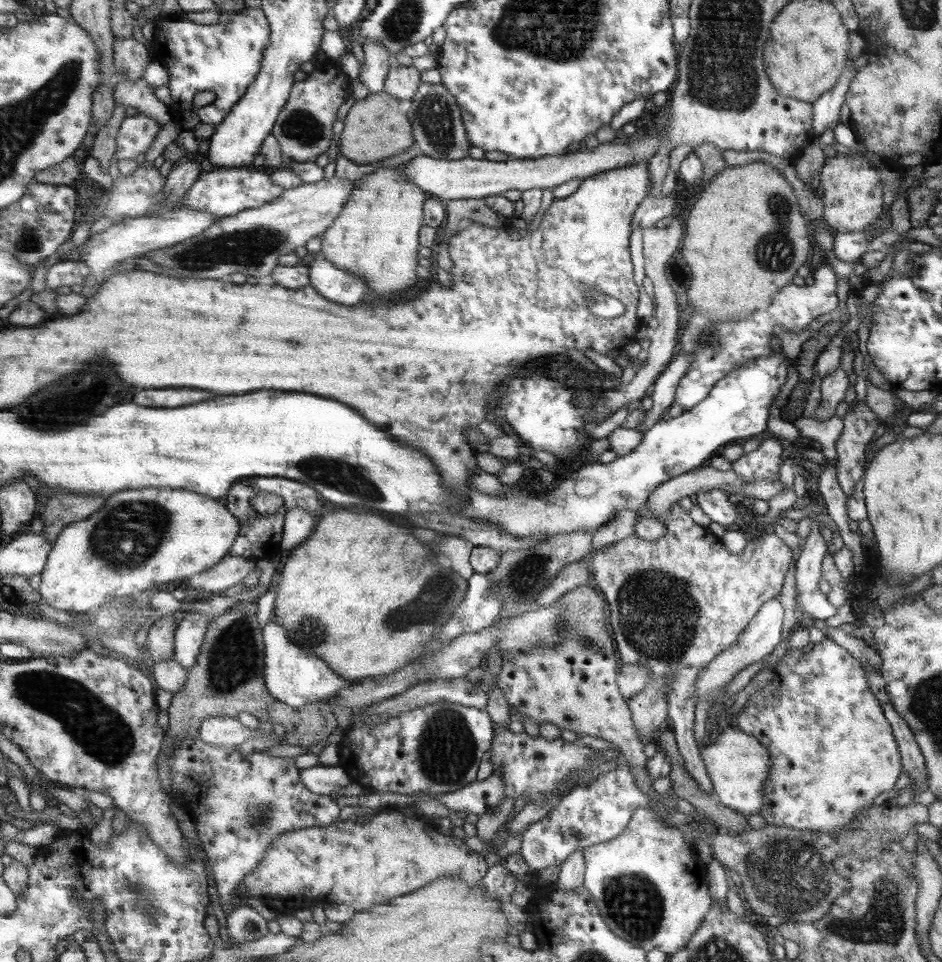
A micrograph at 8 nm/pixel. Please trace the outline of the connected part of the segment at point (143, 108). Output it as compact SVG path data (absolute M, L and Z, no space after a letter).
M143 79L135 84L127 80L118 84L116 100L119 104L135 108L138 112L150 116L162 126L173 120L166 104L156 98L154 89Z

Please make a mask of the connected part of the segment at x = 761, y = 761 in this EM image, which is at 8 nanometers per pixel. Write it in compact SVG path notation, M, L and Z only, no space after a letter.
M728 726L715 742L700 747L700 756L713 782L713 792L721 804L742 815L756 815L764 810L763 794L772 766L770 751L760 740L734 726Z

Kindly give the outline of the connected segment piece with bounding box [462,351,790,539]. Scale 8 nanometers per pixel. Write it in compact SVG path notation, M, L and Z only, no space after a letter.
M782 351L748 360L726 378L720 379L707 398L696 407L685 410L678 417L656 421L643 434L643 441L631 454L619 456L611 463L599 462L580 468L576 476L570 476L574 482L564 480L558 488L547 490L544 496L520 490L520 486L516 485L508 486L497 497L471 487L467 490L469 501L463 506L465 512L462 515L471 514L473 518L500 525L504 533L522 539L576 533L580 530L594 533L596 529L612 522L623 510L645 512L655 488L662 486L668 479L702 467L716 448L732 440L740 442L740 438L756 437L756 434L766 430L770 406L782 384L786 384L788 366L790 362Z

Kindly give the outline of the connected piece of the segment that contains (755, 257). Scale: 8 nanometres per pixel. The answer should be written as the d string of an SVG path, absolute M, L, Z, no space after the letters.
M764 162L748 163L740 166L728 167L721 170L701 193L700 200L695 207L690 210L688 220L686 220L686 232L682 238L682 258L686 261L691 272L690 290L688 290L688 300L692 304L695 312L702 312L710 321L724 322L724 320L742 320L752 316L756 311L764 310L770 306L775 294L780 292L781 288L792 284L792 278L798 274L798 268L804 266L804 262L808 260L810 254L810 234L808 234L808 224L804 220L804 216L800 214L798 208L798 200L794 196L792 186L774 170L774 167Z

